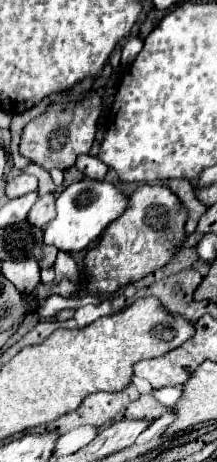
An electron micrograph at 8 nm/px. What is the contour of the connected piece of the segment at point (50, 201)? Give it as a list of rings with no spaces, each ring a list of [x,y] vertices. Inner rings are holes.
[[[46,194],[46,196],[40,196],[40,200],[32,206],[30,214],[28,214],[28,222],[38,226],[38,228],[44,228],[54,216],[56,216],[56,196],[54,194]]]

